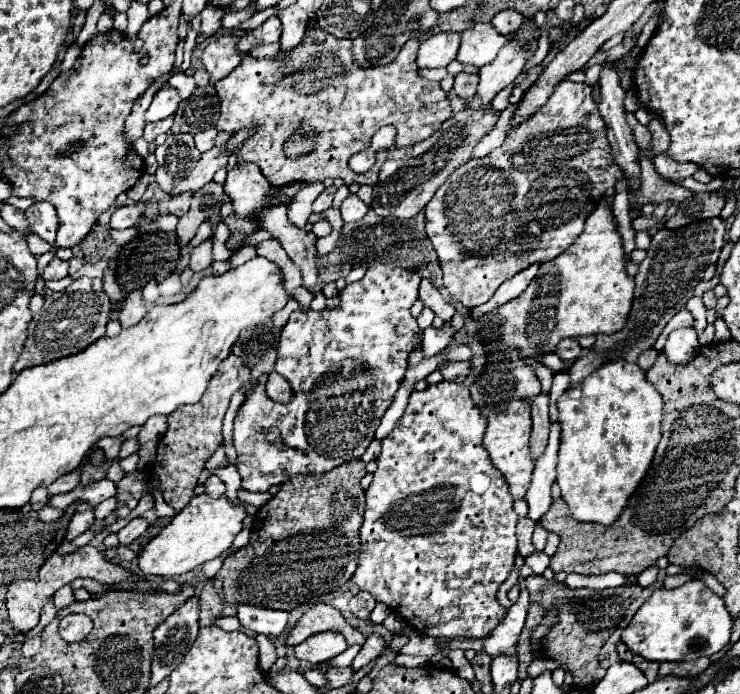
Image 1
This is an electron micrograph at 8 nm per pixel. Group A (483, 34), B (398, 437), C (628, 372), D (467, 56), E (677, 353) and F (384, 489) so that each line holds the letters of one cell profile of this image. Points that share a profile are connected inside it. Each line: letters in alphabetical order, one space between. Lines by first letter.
A D
B F
C
E

